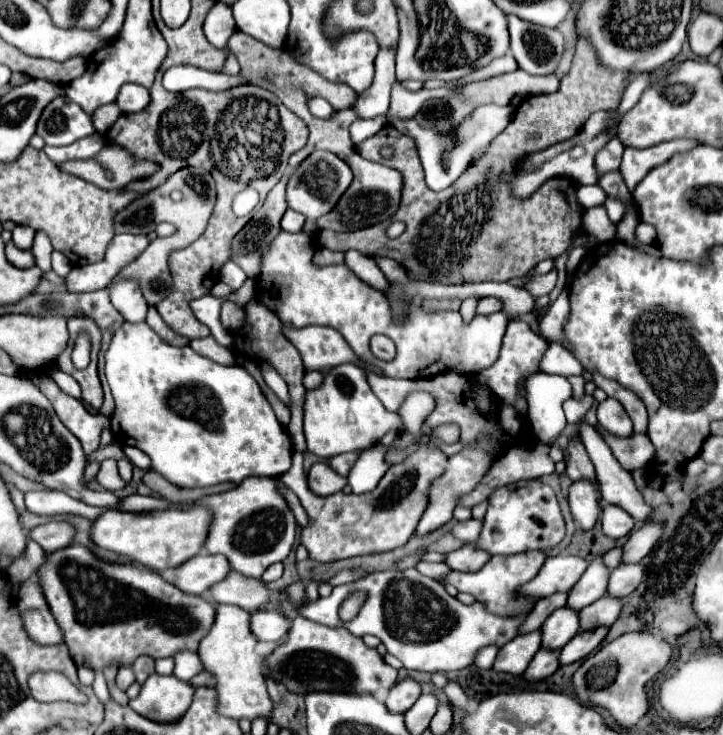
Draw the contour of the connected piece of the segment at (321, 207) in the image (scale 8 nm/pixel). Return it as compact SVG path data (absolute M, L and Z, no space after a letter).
M315 151L297 167L297 171L291 175L291 179L287 183L287 203L291 209L305 215L303 231L307 235L317 235L317 231L319 231L317 219L321 215L329 213L337 205L339 197L347 191L351 181L353 181L353 173L351 173L349 165L331 153Z

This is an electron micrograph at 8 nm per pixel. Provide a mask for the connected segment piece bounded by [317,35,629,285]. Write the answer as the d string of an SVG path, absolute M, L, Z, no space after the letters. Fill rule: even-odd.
M581 35L573 57L573 67L561 79L559 91L551 95L527 97L519 105L511 125L507 125L507 129L489 145L487 153L459 177L457 185L445 189L443 193L435 193L425 185L419 155L415 153L415 141L405 137L395 127L386 125L373 137L360 143L357 149L363 159L385 163L405 175L401 207L389 221L403 221L407 225L405 231L399 237L389 239L385 233L389 223L379 223L355 233L319 233L317 237L321 247L331 251L355 249L369 257L391 257L417 277L447 277L447 285L509 281L513 277L527 275L543 259L557 259L571 247L573 237L583 229L581 219L585 209L577 201L579 185L575 181L555 177L545 181L529 199L517 199L511 195L517 165L533 151L543 151L555 143L571 139L581 131L591 113L601 109L617 109L627 87L627 77L627 71L613 71L605 67L599 61L591 41ZM383 145L391 145L395 149L393 159L383 159L379 155Z

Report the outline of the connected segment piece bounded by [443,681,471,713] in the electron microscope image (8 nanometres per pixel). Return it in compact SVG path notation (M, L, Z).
M451 681L443 691L447 693L447 697L449 697L449 701L453 703L453 707L463 709L465 713L469 713L469 709L471 709L471 701L469 701L469 697L463 693L463 689L461 689L457 683Z

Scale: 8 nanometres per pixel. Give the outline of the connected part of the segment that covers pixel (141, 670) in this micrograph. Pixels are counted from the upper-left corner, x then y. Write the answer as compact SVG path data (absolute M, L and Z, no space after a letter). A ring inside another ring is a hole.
M141 655L133 665L133 671L135 671L135 677L137 677L137 683L145 683L145 679L155 673L155 661L149 657L149 655Z

